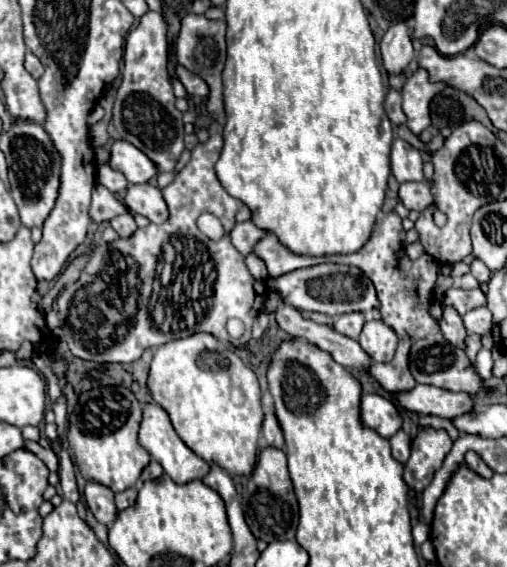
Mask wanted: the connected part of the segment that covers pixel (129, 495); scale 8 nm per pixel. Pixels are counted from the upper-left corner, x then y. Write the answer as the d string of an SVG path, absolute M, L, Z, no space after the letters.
M130 487L130 489L126 489L126 491L116 493L116 507L118 507L120 511L126 509L126 507L130 507L134 501L136 501L136 487Z

